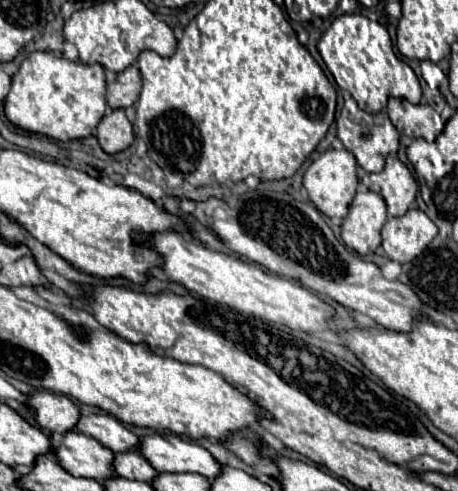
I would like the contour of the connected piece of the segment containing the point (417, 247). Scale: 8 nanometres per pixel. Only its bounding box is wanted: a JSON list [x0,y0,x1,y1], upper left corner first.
[382,208,438,264]

